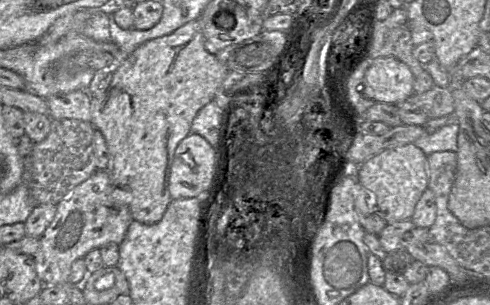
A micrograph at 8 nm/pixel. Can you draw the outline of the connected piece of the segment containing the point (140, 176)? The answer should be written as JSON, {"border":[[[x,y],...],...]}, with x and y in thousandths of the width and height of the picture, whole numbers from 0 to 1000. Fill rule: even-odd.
{"border":[[[404,62],[382,72],[343,115],[288,144],[239,203],[218,295],[184,325],[186,403],[210,439],[222,498],[214,561],[224,584],[229,646],[263,685],[271,721],[308,738],[331,718],[351,659],[345,580],[363,472],[390,436],[400,374],[435,331],[467,230],[439,177],[418,161]]]}

